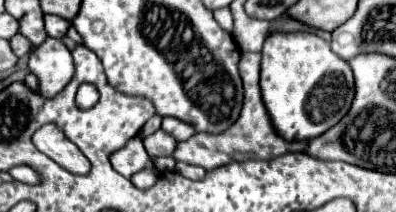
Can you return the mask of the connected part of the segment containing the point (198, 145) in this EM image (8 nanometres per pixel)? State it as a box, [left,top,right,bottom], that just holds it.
[174,51,310,171]

